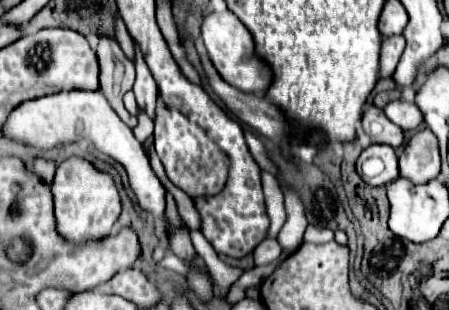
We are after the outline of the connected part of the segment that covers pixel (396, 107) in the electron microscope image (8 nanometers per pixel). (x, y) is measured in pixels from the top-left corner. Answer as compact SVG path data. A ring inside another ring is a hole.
M403 98L399 100L393 100L389 102L385 108L383 108L385 116L395 122L401 130L415 130L423 118L421 118L421 112L419 108L415 106L415 102L403 102Z

